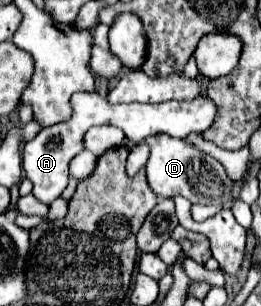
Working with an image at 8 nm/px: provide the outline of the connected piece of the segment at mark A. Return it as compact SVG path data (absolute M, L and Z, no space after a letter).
M77 92L71 98L71 106L73 106L73 114L69 120L43 128L23 148L23 168L25 168L25 176L33 182L33 196L47 206L65 190L67 178L69 178L69 172L67 172L69 160L85 150L83 136L91 126L101 126L101 124L117 126L125 132L125 136L131 142L139 144L157 132L169 134L173 138L185 138L191 132L205 132L217 116L217 106L207 96L199 96L193 102L169 100L169 102L151 106L151 104L137 104L137 102L111 104L107 102L107 98L101 98L99 92L93 92L93 94Z

